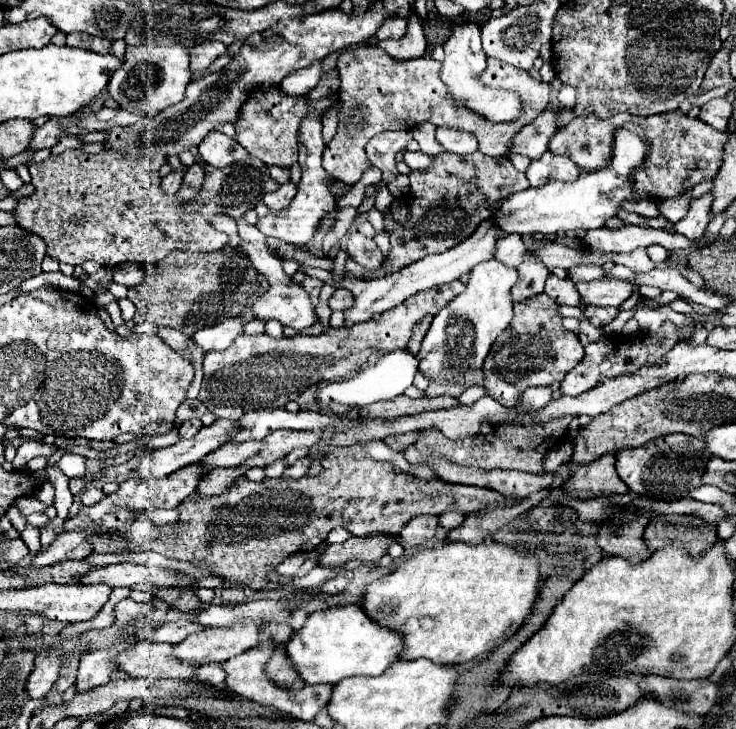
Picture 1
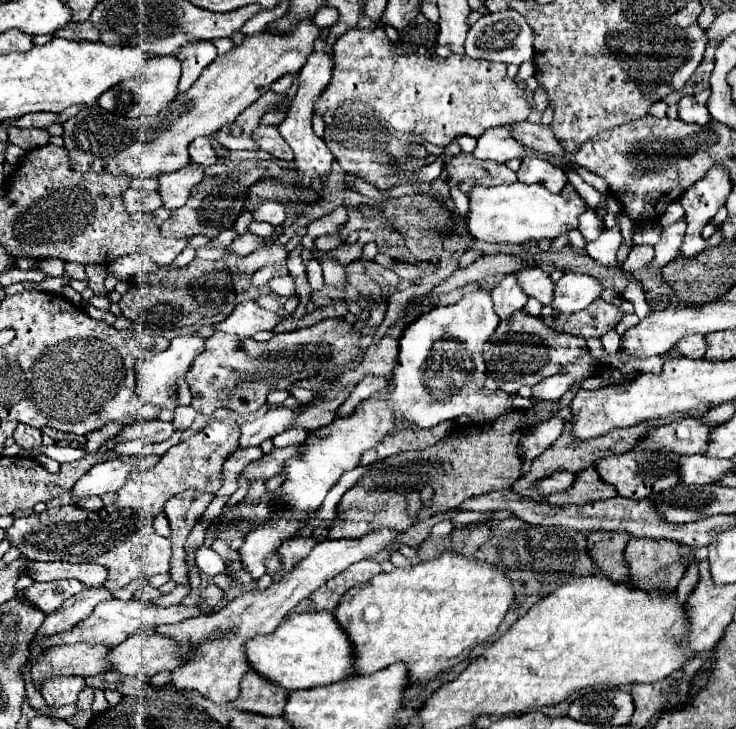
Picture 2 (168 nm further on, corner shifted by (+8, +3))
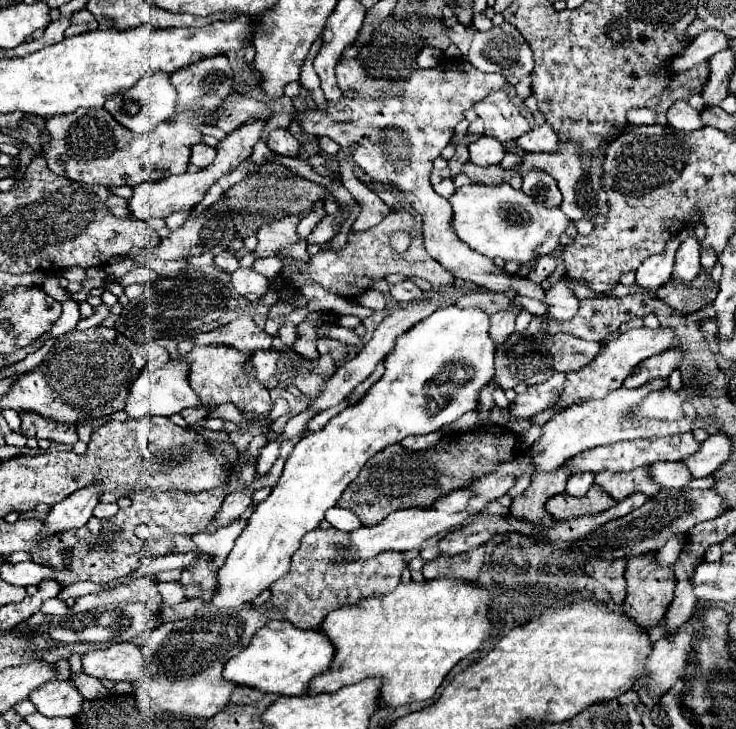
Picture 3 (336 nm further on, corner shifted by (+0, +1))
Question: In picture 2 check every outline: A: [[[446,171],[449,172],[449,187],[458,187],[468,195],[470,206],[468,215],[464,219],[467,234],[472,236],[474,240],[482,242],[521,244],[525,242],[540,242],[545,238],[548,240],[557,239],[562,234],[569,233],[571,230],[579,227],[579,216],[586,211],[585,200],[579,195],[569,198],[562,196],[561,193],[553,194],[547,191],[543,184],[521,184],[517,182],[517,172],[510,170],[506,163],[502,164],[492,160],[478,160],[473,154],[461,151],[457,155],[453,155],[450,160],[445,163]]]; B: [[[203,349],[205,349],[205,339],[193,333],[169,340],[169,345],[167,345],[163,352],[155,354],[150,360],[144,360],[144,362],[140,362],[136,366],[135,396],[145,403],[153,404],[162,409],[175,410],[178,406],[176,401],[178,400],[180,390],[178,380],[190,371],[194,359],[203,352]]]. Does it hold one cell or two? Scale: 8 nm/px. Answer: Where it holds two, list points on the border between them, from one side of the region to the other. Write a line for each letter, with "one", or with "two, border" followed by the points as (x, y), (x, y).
A: two, border (516, 182), (497, 185), (475, 184), (468, 194)
B: one

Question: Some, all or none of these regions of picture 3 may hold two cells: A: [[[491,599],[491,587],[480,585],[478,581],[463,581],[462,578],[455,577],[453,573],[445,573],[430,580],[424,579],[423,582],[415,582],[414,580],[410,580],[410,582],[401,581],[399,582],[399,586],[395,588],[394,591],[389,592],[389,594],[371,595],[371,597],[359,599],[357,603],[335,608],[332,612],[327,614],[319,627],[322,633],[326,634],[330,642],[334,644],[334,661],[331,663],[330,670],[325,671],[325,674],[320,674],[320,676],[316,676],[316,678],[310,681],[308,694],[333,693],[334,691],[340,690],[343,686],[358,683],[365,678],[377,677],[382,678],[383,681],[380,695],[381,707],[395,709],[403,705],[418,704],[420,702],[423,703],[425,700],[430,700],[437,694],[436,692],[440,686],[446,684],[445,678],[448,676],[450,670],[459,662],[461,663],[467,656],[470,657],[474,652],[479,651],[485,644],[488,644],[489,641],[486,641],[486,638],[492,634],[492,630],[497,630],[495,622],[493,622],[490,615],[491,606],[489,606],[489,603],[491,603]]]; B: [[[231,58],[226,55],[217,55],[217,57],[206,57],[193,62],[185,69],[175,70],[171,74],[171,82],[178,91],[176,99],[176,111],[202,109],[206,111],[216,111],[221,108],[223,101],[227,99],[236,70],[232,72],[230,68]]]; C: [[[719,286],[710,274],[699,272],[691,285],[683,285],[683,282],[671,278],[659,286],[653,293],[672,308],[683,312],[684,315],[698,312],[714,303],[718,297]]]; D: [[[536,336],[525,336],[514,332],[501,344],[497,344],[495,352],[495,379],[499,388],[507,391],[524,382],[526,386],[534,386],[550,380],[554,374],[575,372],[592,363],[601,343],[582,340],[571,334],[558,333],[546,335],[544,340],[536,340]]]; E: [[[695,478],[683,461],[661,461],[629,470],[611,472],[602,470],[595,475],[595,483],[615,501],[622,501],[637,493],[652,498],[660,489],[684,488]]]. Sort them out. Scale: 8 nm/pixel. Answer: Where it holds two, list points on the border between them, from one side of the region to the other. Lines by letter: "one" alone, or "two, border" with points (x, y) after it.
A: one
B: one
C: one
D: one
E: two, border (651, 465), (650, 475), (661, 488)

